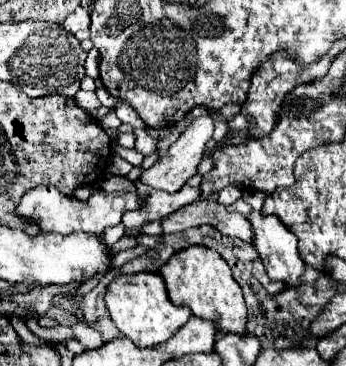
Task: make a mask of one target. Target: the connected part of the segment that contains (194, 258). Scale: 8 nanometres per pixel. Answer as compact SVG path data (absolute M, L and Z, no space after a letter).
M192 246L170 258L170 262L160 270L166 282L168 296L174 306L188 306L194 316L210 320L216 324L218 332L232 332L238 336L246 334L246 304L242 298L242 288L232 278L226 260L204 246Z

